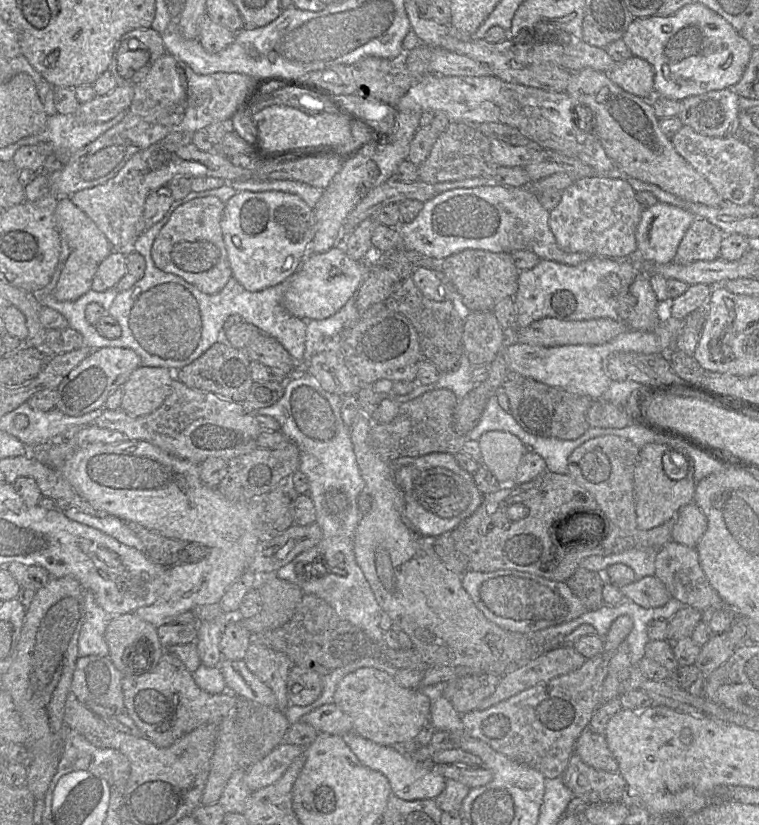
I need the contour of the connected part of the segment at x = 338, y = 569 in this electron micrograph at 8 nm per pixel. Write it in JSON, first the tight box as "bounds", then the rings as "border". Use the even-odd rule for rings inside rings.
{"bounds":[254,296,385,641],"border":[[[353,296],[332,316],[322,320],[307,320],[305,351],[301,363],[297,363],[297,373],[291,375],[284,387],[283,396],[275,404],[254,413],[275,418],[280,424],[280,431],[298,447],[298,470],[308,479],[308,495],[316,511],[315,522],[322,530],[322,539],[316,546],[298,554],[277,570],[275,575],[298,585],[305,595],[312,594],[325,600],[341,619],[360,628],[375,641],[384,641],[384,631],[377,623],[377,613],[381,608],[355,559],[354,535],[362,516],[357,498],[365,488],[365,482],[357,464],[350,428],[341,417],[344,396],[322,389],[319,382],[306,372],[305,367],[313,355],[323,351],[341,356],[342,330],[360,318],[375,315],[385,307],[380,302],[360,314]]]}

